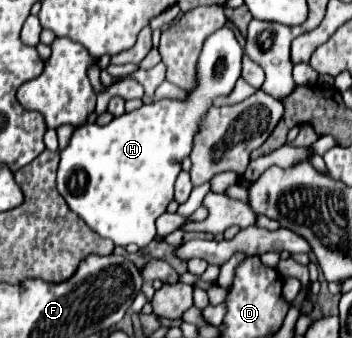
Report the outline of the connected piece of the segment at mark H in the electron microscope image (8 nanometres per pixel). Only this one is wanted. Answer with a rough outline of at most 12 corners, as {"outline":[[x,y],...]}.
{"outline":[[204,42],[188,100],[76,128],[58,192],[102,238],[140,248],[174,198],[242,46]]}

